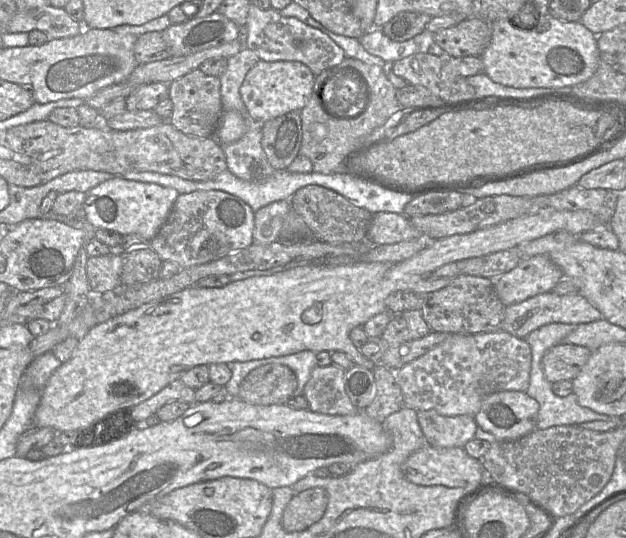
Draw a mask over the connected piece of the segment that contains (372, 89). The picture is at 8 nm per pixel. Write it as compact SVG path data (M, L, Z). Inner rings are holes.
M345 57L343 61L321 72L314 79L312 94L307 104L300 110L302 141L299 155L307 157L313 166L313 171L321 174L339 172L340 163L345 154L360 142L366 142L366 137L400 109L396 98L397 89L387 79L383 68L364 63L355 58ZM342 69L355 70L365 82L365 108L354 117L334 117L324 108L321 92L325 83Z

